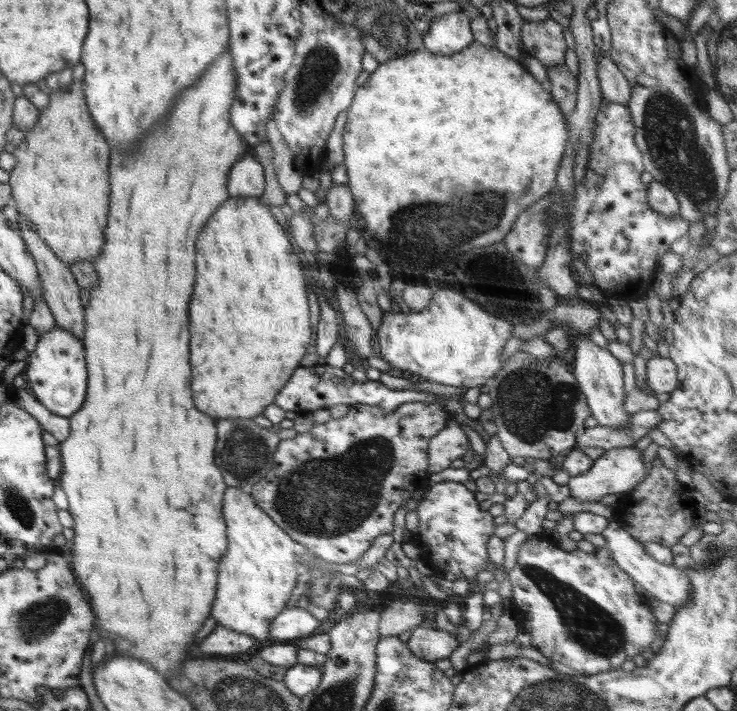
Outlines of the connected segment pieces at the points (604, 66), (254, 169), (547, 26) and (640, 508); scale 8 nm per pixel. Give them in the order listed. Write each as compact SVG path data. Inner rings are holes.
M600 50L594 51L594 60L596 60L596 70L598 70L597 78L601 96L610 103L627 105L631 97L630 89L620 69Z
M252 152L232 164L226 187L230 197L258 197L264 192L264 168L254 159Z
M547 16L546 20L524 23L520 30L522 43L528 54L534 56L546 68L565 66L568 46L564 40L563 28Z
M656 457L649 475L626 495L630 507L623 513L628 533L638 542L654 542L671 547L680 542L680 537L690 530L697 513L697 505L690 491L676 478L676 472L664 466Z

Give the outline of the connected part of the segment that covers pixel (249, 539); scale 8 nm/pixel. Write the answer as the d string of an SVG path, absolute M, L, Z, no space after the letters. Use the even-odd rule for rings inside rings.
M227 487L223 498L222 514L226 523L228 547L226 553L219 559L217 590L212 604L211 617L220 627L242 632L259 642L268 640L270 622L282 610L290 599L297 585L299 575L295 554L297 544L290 535L282 530L254 501L254 497L245 492L242 487Z

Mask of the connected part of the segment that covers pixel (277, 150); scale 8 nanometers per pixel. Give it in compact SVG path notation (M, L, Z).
M273 115L266 124L266 138L269 140L274 152L272 164L274 164L274 172L278 184L285 193L297 194L302 188L303 174L295 167L294 157L282 140L282 135L276 127Z

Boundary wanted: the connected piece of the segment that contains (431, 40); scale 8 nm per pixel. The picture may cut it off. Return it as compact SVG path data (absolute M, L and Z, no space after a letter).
M460 11L433 17L428 32L422 38L422 46L430 53L451 55L474 42L470 17Z

